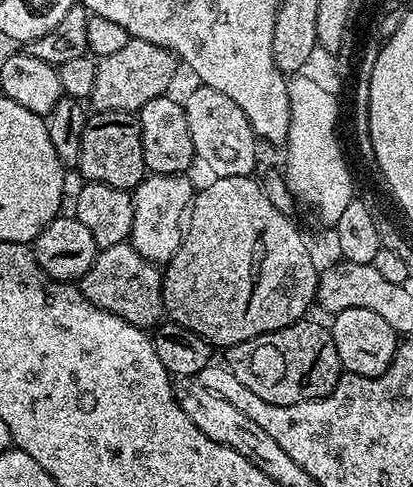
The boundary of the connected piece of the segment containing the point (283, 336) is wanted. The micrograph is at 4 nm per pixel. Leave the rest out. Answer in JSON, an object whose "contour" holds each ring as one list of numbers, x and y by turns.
{"contour":[[302,318,291,326,283,326,283,330,264,332,247,342,232,344,223,352,225,367,231,370,231,374,235,374,235,378,239,378,239,382,243,382,243,386,248,386,254,394,259,394,263,402,291,406,331,395,333,388,341,381,343,375,339,350,335,350,332,331,326,325,324,328,323,325,309,319]]}

